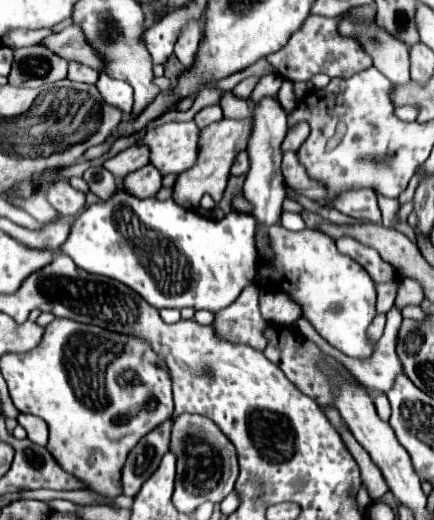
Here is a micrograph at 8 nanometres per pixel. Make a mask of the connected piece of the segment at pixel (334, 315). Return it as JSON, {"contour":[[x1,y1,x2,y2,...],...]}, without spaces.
{"contour":[[278,225,270,231,270,243,274,243,274,263,266,263,260,255,256,285,290,293,300,303,302,315,332,347,356,359,370,359,376,349,368,339,368,327,376,317,376,285,368,271,342,255,334,239,318,229,292,233]]}

